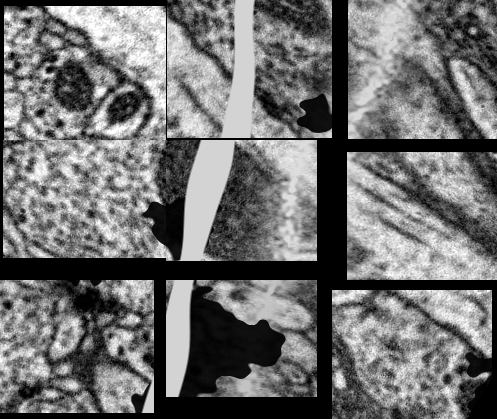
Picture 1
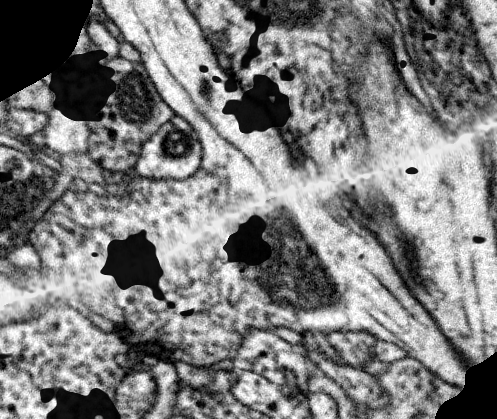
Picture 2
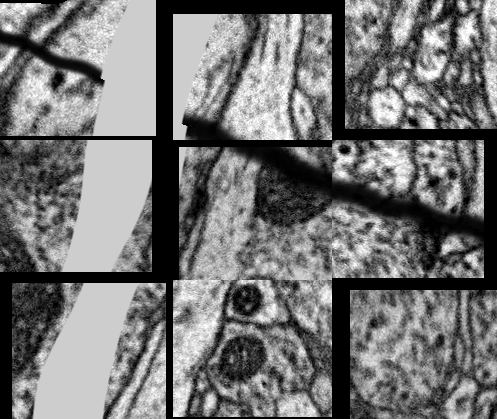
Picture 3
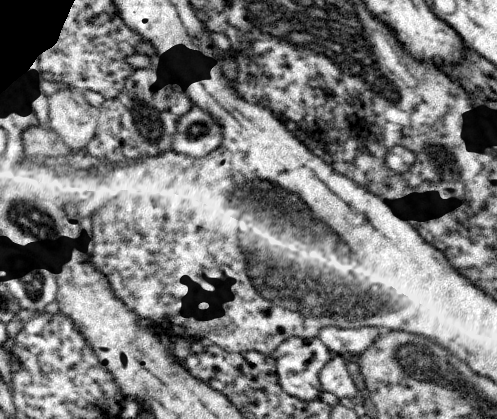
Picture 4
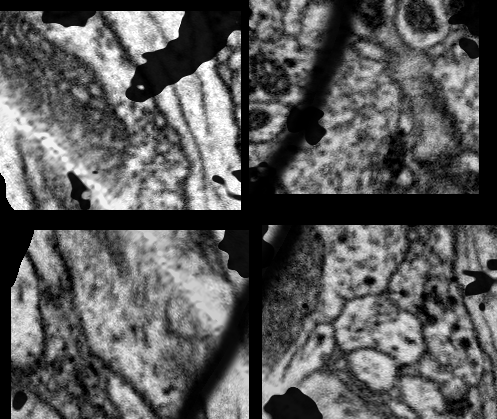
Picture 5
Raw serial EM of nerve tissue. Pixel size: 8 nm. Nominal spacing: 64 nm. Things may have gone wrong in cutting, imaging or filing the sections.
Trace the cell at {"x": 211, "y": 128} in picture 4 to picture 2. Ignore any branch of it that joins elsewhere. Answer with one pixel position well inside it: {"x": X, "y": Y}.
{"x": 174, "y": 151}

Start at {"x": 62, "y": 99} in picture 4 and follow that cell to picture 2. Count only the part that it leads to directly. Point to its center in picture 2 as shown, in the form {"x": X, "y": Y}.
{"x": 67, "y": 130}

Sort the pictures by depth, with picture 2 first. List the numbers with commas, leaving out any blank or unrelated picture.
2, 3, 1, 5, 4

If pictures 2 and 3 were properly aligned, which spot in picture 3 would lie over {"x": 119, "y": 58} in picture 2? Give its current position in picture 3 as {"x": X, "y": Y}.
{"x": 213, "y": 392}

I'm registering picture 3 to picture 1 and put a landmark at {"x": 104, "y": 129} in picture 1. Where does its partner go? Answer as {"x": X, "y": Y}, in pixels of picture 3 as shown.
{"x": 267, "y": 301}

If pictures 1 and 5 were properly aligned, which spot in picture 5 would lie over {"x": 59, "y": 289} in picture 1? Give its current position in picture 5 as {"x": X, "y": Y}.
{"x": 412, "y": 130}

